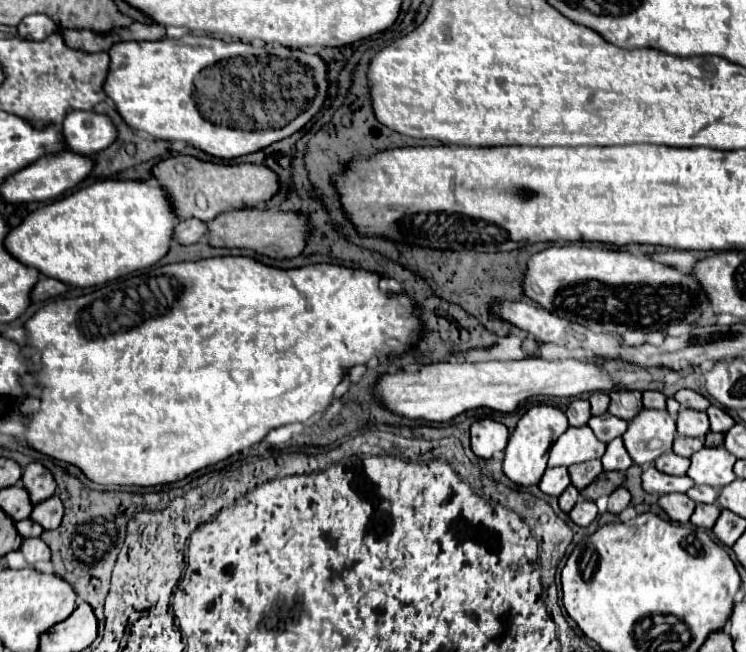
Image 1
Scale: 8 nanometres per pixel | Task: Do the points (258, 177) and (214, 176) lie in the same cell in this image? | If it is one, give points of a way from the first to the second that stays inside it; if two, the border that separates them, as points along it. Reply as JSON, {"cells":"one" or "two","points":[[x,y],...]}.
{"cells":"one","points":[[236,180]]}

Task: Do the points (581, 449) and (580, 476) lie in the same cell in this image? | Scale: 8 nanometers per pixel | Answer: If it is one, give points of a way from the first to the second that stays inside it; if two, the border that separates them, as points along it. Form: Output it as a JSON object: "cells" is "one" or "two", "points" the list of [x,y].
{"cells":"two","points":[[568,467],[573,466],[573,464],[582,464],[588,462],[589,460],[600,459]]}

